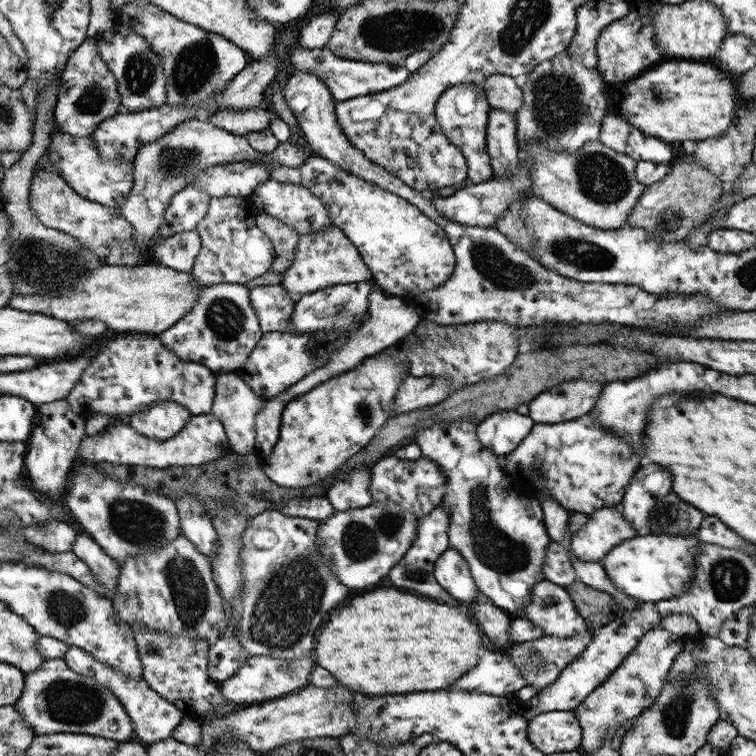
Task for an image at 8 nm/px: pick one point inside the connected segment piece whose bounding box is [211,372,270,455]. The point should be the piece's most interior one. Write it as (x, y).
(236, 405)

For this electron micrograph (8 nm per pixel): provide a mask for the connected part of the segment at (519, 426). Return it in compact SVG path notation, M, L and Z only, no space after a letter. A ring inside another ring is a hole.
M515 410L498 411L477 424L477 439L485 449L497 456L505 456L527 437L534 426L528 415Z

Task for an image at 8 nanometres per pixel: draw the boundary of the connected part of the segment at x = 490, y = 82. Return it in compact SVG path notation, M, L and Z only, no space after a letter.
M491 74L485 78L482 87L492 109L502 109L515 116L523 103L523 94L518 78L503 74Z

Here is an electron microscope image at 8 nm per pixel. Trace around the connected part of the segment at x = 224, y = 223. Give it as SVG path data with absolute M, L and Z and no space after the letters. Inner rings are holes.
M223 196L212 197L209 202L208 212L199 220L195 231L201 238L201 249L194 259L192 276L197 283L205 286L216 285L224 282L232 284L245 284L253 278L258 278L272 270L275 252L269 238L256 226L258 209L250 197Z

